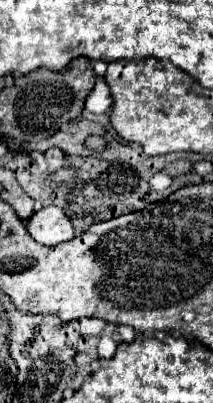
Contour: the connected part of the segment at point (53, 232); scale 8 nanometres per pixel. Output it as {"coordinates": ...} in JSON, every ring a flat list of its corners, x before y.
{"coordinates":[[57,206,41,208,35,212,27,226,29,234,43,246,57,246,75,236,71,218]]}

